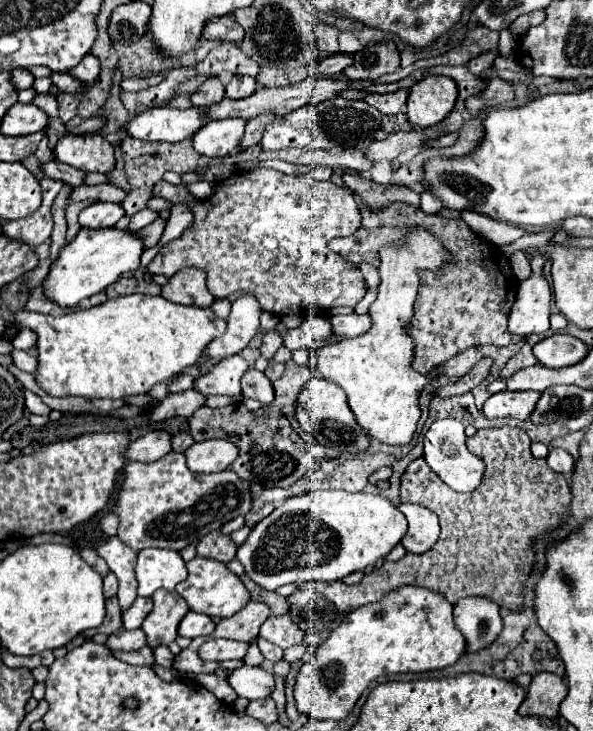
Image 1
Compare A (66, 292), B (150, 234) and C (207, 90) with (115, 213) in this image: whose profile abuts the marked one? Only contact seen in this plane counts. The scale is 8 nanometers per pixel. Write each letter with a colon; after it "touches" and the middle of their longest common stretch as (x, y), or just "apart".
A: touches (97, 228)
B: apart
C: apart

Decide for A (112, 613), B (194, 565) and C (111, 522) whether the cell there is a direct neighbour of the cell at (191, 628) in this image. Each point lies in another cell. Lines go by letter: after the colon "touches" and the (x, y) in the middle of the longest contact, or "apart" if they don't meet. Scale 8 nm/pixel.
A: apart
B: touches (202, 613)
C: apart

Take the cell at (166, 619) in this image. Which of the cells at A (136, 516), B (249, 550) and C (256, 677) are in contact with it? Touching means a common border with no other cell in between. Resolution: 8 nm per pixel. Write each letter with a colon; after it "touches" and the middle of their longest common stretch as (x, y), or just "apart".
A: apart
B: apart
C: apart

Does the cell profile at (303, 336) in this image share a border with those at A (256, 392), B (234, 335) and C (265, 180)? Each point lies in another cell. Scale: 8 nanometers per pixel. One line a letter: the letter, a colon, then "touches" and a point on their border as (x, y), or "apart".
A: apart
B: apart
C: touches (315, 315)

